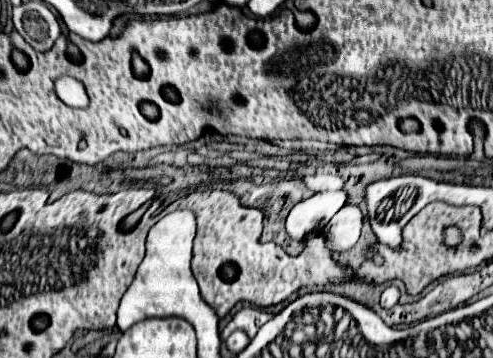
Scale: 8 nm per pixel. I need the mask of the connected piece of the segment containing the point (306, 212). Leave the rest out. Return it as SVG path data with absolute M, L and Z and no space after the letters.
M345 190L319 192L307 200L295 204L287 216L287 232L293 240L303 240L307 232L323 230L331 216L347 204L349 194Z

